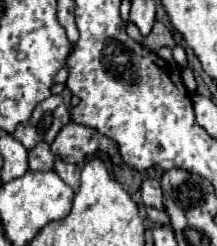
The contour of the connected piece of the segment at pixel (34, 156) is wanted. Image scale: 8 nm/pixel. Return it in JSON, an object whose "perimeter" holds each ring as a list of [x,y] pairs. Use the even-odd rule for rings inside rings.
{"perimeter":[[[39,141],[29,151],[29,169],[33,169],[33,171],[49,171],[49,169],[53,169],[53,159],[55,159],[55,155],[51,153],[49,143]]]}

